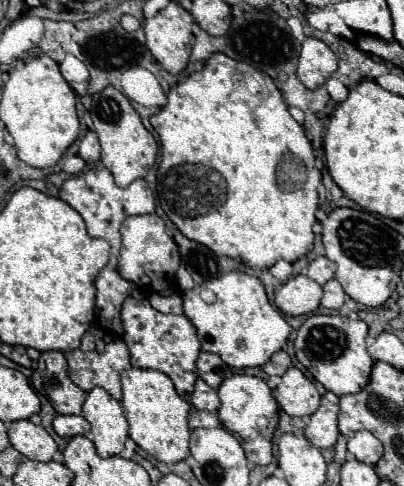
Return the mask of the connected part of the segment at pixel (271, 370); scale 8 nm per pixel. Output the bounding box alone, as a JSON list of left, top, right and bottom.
[263,350,291,376]

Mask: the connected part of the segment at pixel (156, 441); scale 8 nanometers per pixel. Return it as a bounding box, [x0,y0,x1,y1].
[121,368,191,462]

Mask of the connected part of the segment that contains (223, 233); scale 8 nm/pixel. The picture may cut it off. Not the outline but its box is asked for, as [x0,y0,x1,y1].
[151,52,321,268]

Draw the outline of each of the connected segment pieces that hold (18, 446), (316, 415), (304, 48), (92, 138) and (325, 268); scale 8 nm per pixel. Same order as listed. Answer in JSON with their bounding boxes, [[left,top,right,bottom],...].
[[7,420,57,462],[305,392,339,448],[297,38,337,90],[79,132,101,164],[307,256,335,286]]

